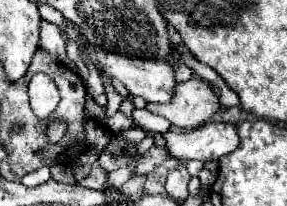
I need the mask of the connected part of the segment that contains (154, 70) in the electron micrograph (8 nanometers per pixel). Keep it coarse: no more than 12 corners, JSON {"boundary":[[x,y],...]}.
{"boundary":[[98,52],[108,74],[132,96],[174,98],[176,68]]}

